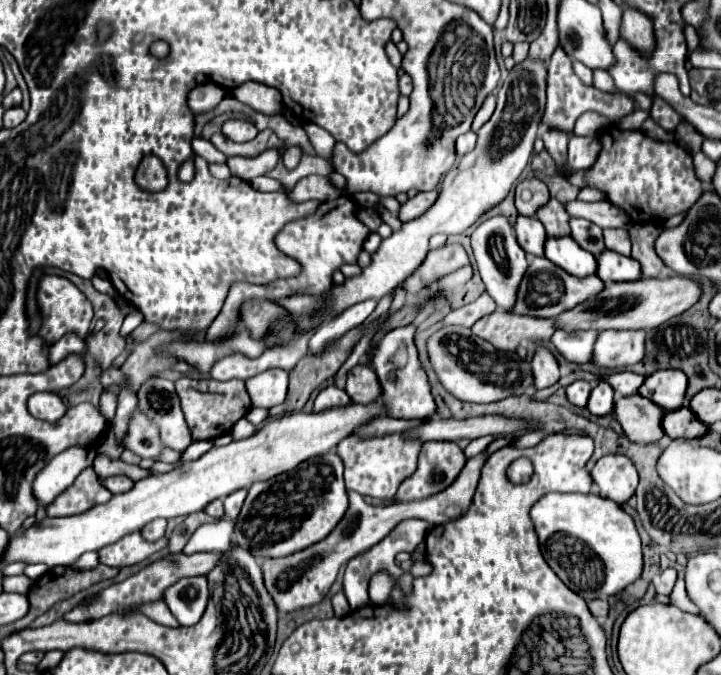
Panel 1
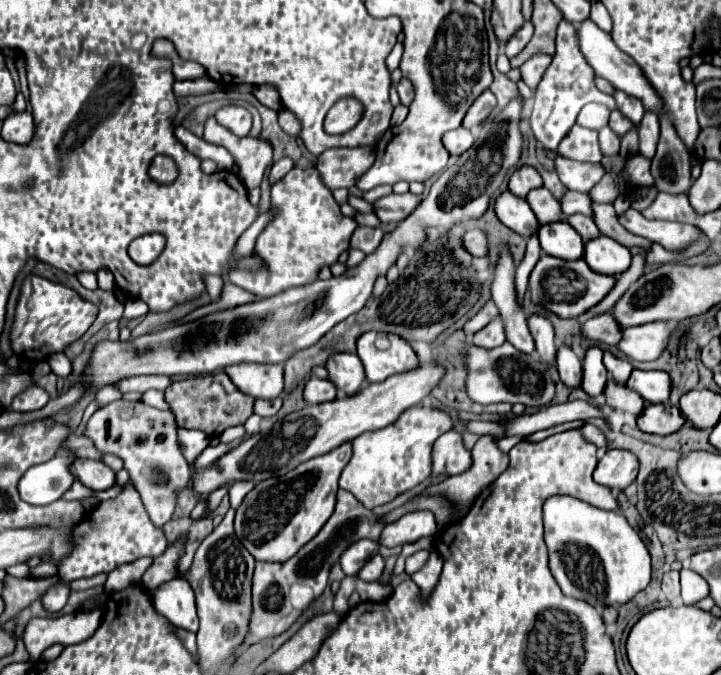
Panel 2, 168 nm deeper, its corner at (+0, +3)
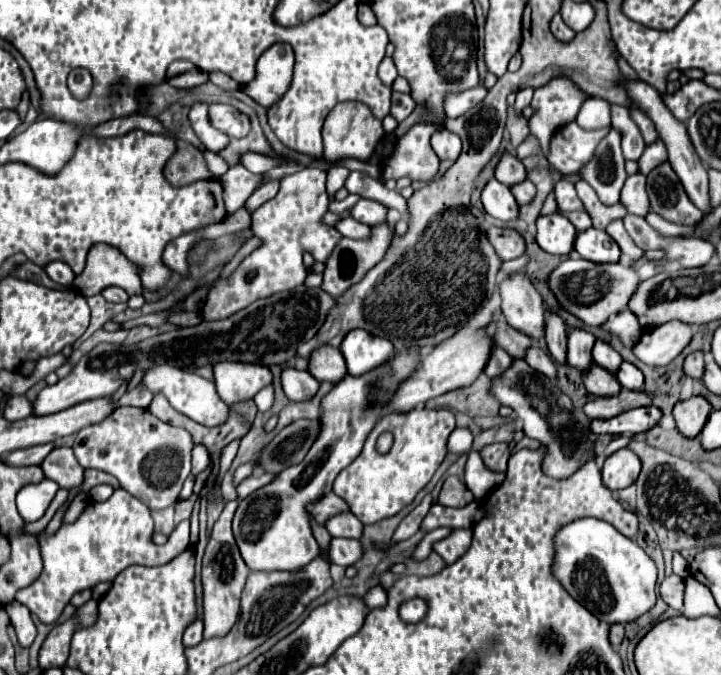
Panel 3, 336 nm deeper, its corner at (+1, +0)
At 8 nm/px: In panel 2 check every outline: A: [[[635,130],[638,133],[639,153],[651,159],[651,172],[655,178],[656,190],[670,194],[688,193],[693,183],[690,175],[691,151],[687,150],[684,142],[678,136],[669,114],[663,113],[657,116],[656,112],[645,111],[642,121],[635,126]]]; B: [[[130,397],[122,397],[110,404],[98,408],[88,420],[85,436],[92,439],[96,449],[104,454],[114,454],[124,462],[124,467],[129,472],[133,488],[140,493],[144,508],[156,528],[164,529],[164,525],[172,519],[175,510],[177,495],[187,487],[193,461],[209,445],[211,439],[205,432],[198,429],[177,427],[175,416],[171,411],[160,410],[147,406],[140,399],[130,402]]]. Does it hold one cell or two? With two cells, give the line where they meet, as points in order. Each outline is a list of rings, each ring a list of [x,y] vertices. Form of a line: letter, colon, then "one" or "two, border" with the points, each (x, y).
A: two, border (659, 116), (658, 125), (660, 132), (655, 153), (650, 158)
B: two, border (177, 427), (176, 434), (180, 451), (184, 459), (191, 466)

